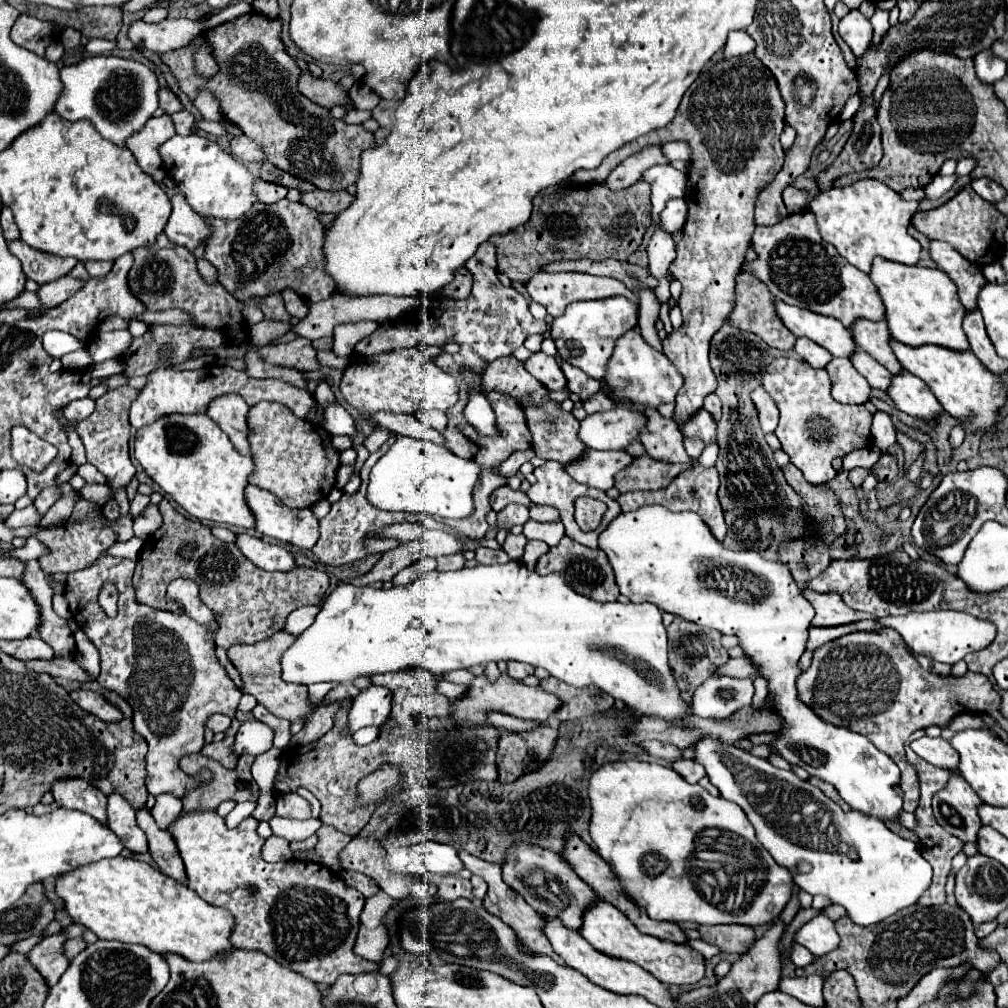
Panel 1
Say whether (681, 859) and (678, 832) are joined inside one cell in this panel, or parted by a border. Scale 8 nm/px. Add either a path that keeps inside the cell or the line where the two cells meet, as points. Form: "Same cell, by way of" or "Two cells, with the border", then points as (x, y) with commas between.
Same cell, by way of (674, 846)

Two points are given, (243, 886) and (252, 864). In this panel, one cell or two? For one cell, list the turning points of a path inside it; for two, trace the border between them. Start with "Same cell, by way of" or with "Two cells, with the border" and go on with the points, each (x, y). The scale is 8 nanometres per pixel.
Same cell, by way of (245, 877)

